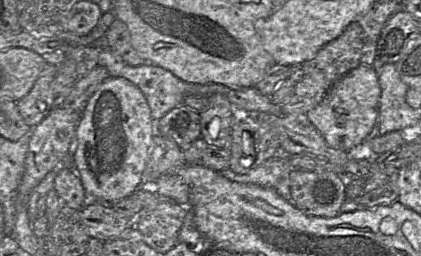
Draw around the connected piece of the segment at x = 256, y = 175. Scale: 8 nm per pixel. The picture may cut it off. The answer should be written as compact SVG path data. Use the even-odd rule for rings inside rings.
M276 152L273 157L245 174L238 174L230 169L217 172L234 182L270 188L283 199L291 202L289 184L289 175L293 170L291 157L292 155L287 152Z

